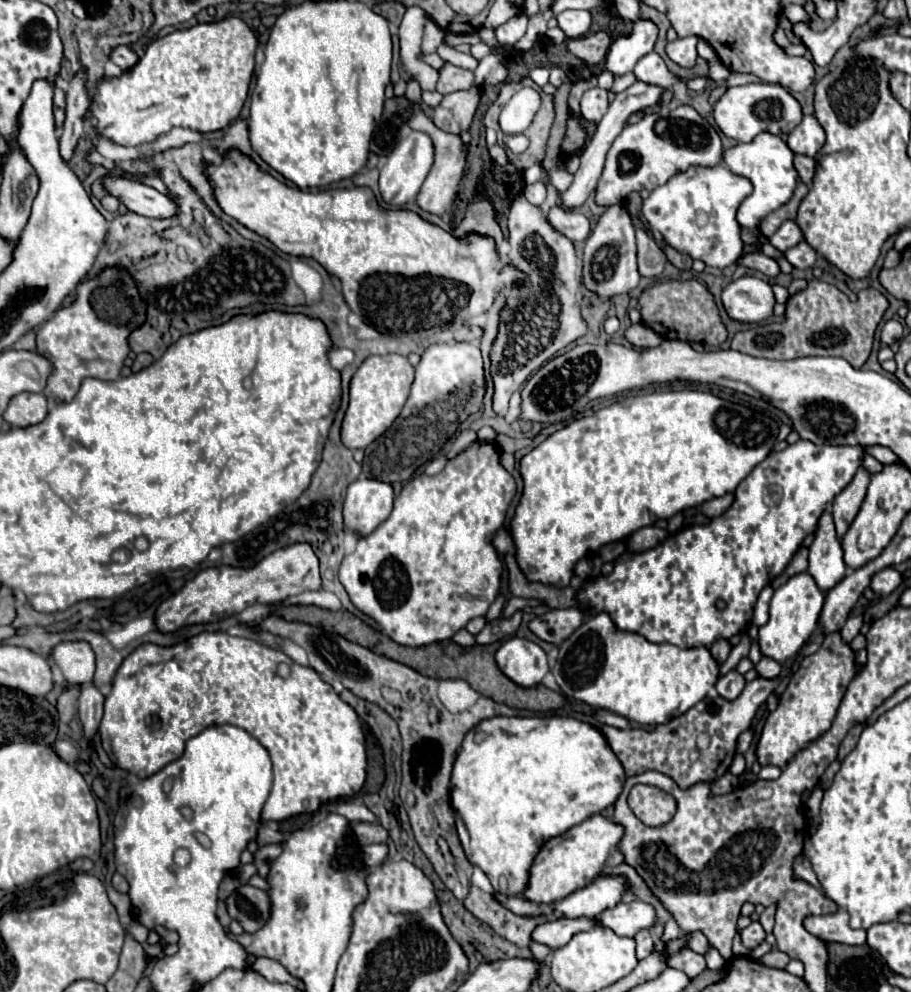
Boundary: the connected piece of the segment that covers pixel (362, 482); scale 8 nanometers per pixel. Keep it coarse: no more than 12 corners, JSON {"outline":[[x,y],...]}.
{"outline":[[349,484],[345,528],[373,532],[393,510],[393,486]]}

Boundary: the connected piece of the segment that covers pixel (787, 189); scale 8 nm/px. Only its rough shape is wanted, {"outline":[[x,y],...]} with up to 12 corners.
{"outline":[[771,132],[725,150],[723,162],[753,182],[737,210],[743,228],[787,204],[793,150]]}

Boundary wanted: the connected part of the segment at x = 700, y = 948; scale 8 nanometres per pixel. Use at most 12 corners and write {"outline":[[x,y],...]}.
{"outline":[[693,932],[687,946],[699,954],[705,954],[709,940],[703,932]]}

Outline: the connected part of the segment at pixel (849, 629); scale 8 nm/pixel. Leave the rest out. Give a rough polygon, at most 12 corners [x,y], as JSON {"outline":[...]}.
{"outline":[[855,614],[841,628],[845,642],[859,634],[863,614]]}

